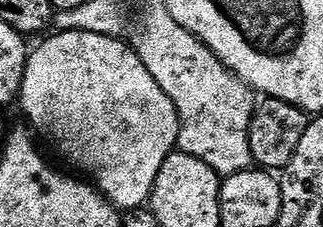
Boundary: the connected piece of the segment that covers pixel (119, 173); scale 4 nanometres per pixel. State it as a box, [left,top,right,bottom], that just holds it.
[17,31,179,210]

